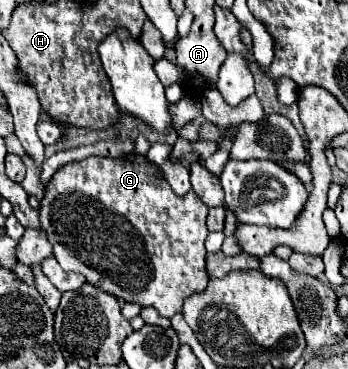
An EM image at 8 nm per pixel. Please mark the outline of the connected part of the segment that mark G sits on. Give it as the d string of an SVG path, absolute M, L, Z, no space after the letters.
M130 153L130 155L122 155L122 157L86 157L78 163L66 163L62 165L50 179L50 183L46 185L46 193L40 201L40 227L42 231L46 233L40 233L40 231L32 231L32 229L26 229L24 235L20 237L18 245L16 245L16 257L20 263L24 265L36 265L36 263L42 263L46 257L52 255L52 247L54 247L54 257L56 261L60 263L60 267L64 271L72 271L72 273L80 273L86 277L88 283L96 285L98 289L106 291L106 293L112 293L114 297L126 301L126 303L138 303L140 307L154 307L162 317L172 317L176 313L182 311L182 305L184 305L184 299L188 295L194 295L194 293L200 293L204 291L204 287L208 285L210 277L208 277L208 271L206 271L206 249L204 249L204 241L206 241L206 235L208 235L208 229L206 229L206 215L208 215L208 207L200 201L200 197L190 191L188 195L184 197L178 197L172 193L172 189L168 187L166 179L162 177L162 171L160 167L156 167L154 163L150 163L144 155L138 155L138 153Z

